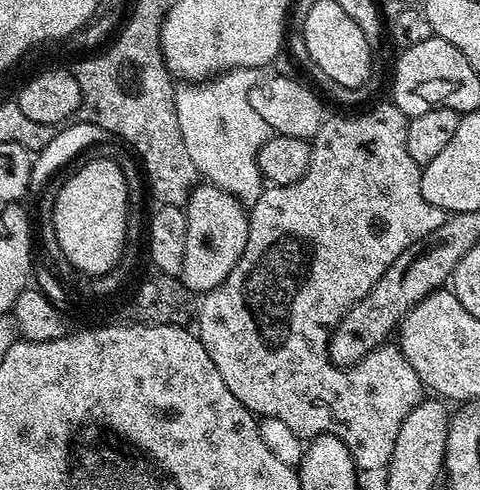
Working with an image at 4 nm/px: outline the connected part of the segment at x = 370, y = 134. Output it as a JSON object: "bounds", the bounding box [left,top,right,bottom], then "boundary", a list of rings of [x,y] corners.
{"bounds":[196,101,444,473],"boundary":[[[390,101],[364,112],[363,115],[334,115],[331,119],[330,116],[323,118],[320,129],[312,140],[310,164],[304,177],[300,177],[300,181],[292,185],[267,186],[260,193],[260,197],[254,200],[248,211],[250,217],[248,245],[244,245],[240,261],[236,261],[232,273],[228,273],[228,277],[220,286],[201,296],[196,307],[197,337],[204,345],[208,357],[212,357],[212,365],[216,365],[220,377],[224,377],[224,385],[228,385],[232,397],[236,397],[240,405],[253,411],[255,416],[283,423],[292,434],[299,435],[302,441],[315,439],[318,435],[334,435],[346,446],[348,453],[354,459],[355,468],[362,473],[365,471],[382,473],[387,470],[401,423],[424,399],[423,383],[398,345],[380,346],[372,353],[368,353],[368,357],[364,357],[359,363],[353,363],[351,367],[338,367],[330,359],[330,332],[333,327],[346,316],[352,305],[359,303],[374,288],[376,281],[384,277],[388,265],[392,265],[392,261],[396,261],[396,257],[400,257],[404,249],[428,237],[428,233],[439,227],[444,218],[440,208],[422,196],[422,167],[416,161],[412,161],[412,157],[408,157],[407,122],[408,116]]]}

